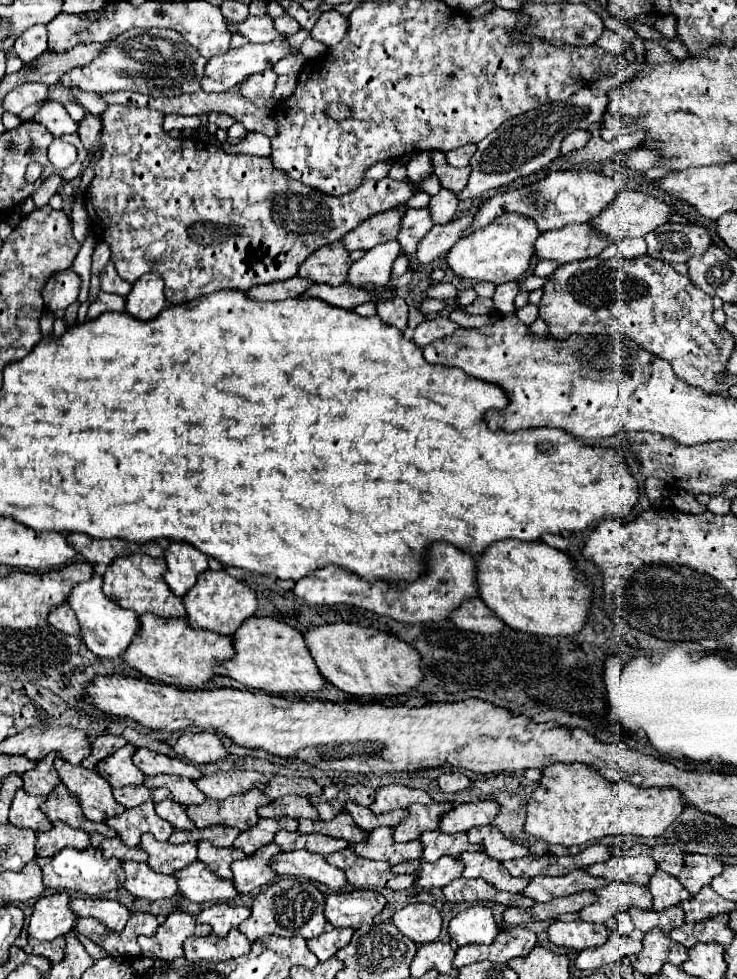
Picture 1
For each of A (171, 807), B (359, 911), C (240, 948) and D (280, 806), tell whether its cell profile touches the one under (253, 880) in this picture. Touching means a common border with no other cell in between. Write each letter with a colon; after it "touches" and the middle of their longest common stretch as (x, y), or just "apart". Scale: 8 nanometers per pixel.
A: apart
B: apart
C: apart
D: apart

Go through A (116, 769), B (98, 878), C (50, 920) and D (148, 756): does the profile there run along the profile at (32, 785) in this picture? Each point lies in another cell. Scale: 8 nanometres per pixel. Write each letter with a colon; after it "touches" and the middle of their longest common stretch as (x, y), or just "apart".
A: apart
B: apart
C: apart
D: apart

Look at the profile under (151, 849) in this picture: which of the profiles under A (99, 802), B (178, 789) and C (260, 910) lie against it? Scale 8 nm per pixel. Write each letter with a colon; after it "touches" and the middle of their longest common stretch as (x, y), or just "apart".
A: apart
B: apart
C: apart

